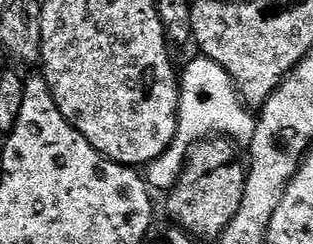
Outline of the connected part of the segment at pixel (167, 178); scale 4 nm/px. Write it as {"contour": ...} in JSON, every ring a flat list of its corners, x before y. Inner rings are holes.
{"contour":[[198,55,179,76,179,99,176,137,172,145,160,157,145,164,146,186,155,192,173,191,180,173,185,169,190,149,200,140,211,135,225,135,239,146,248,147,255,136,257,118,241,99,238,98,234,82,222,66,210,58]]}

